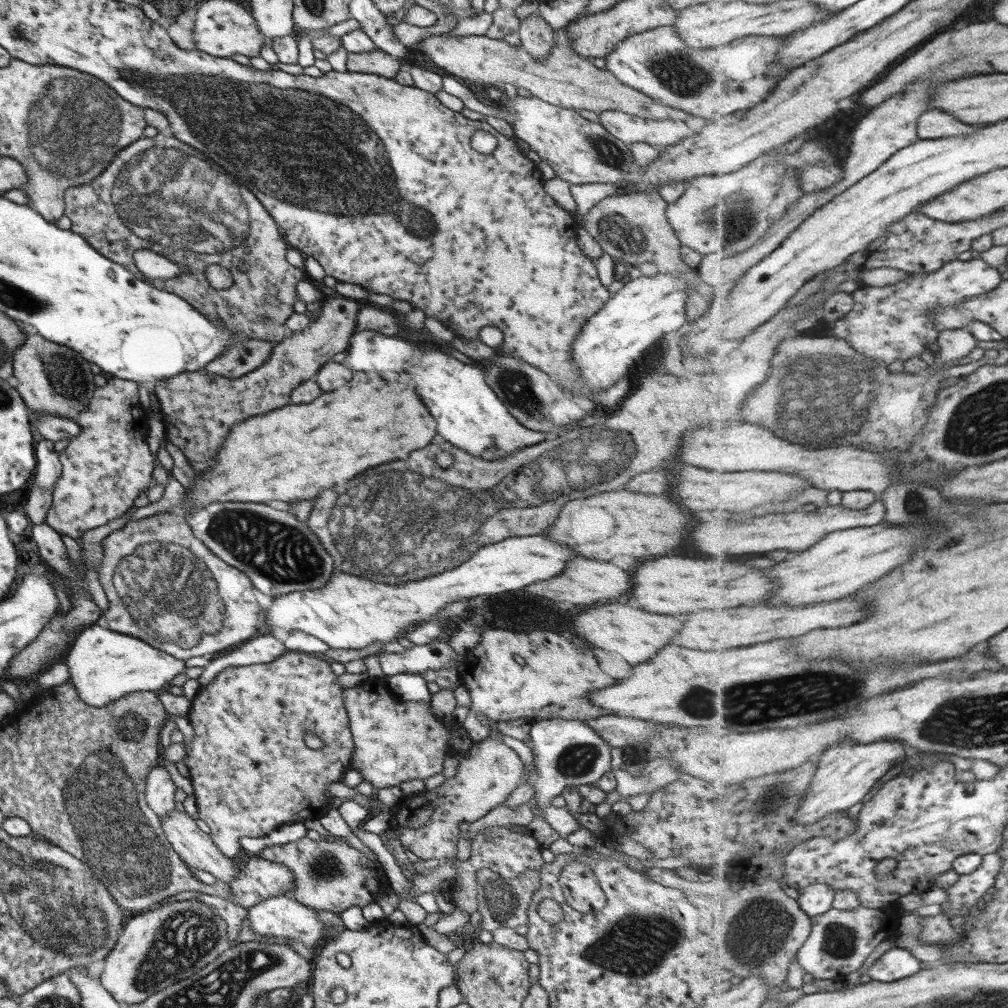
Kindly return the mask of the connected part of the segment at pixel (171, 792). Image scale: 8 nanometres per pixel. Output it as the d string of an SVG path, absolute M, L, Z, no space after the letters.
M162 763L150 769L146 779L145 799L147 805L160 817L167 816L174 809L176 786Z

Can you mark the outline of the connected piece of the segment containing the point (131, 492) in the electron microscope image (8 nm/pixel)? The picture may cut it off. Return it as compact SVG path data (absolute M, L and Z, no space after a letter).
M107 376L106 385L96 387L89 405L77 416L81 431L59 453L62 472L52 490L53 501L45 520L56 532L80 539L86 530L125 514L150 484L154 455L146 442L148 413L138 401L139 385Z

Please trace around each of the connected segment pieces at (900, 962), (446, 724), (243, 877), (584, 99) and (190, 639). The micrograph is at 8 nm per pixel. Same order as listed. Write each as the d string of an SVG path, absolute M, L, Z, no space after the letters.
M894 947L875 961L869 969L869 974L873 980L887 983L899 982L922 971L924 963L910 950Z
M376 680L366 682L364 686L345 689L342 694L355 744L349 768L360 771L362 780L380 789L390 786L399 787L401 783L409 780L427 781L442 773L442 764L448 752L451 732L460 729L459 724L453 718L448 720L432 714L431 704L402 702L386 686L385 681L382 684Z
M260 857L251 858L239 870L237 877L228 882L233 892L230 901L249 909L273 896L289 896L295 887L293 878L293 872L283 864Z
M554 30L555 45L551 53L542 62L534 59L522 46L510 45L506 40L488 38L486 35L457 36L452 34L431 35L420 41L415 47L430 58L430 62L452 75L470 80L479 88L501 87L512 84L516 88L525 88L532 96L574 110L589 110L601 113L620 111L646 120L682 120L687 123L694 116L679 108L651 99L643 92L622 84L608 69L599 69L592 61L579 55L564 30Z
M158 513L157 515L143 515L137 521L128 521L121 529L110 533L102 542L105 557L99 568L99 581L105 590L109 600L108 610L104 613L108 620L108 628L114 632L121 632L146 642L163 652L170 653L176 660L188 660L192 657L211 657L216 652L224 650L234 644L249 640L258 634L258 618L262 609L257 595L257 590L247 574L238 570L235 566L219 559L197 536L194 536L191 526L182 515L176 513Z

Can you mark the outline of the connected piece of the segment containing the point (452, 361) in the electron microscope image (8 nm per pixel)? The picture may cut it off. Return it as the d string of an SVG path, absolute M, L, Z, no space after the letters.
M358 329L349 343L350 353L342 364L354 372L378 372L382 378L392 380L398 368L406 368L414 376L416 392L428 406L430 414L438 420L438 434L448 443L472 456L496 458L488 449L496 447L502 456L548 440L548 433L530 430L522 426L518 419L508 412L507 406L488 386L484 369L470 364L460 364L459 360L430 349L415 346L409 341L386 336L373 330Z

